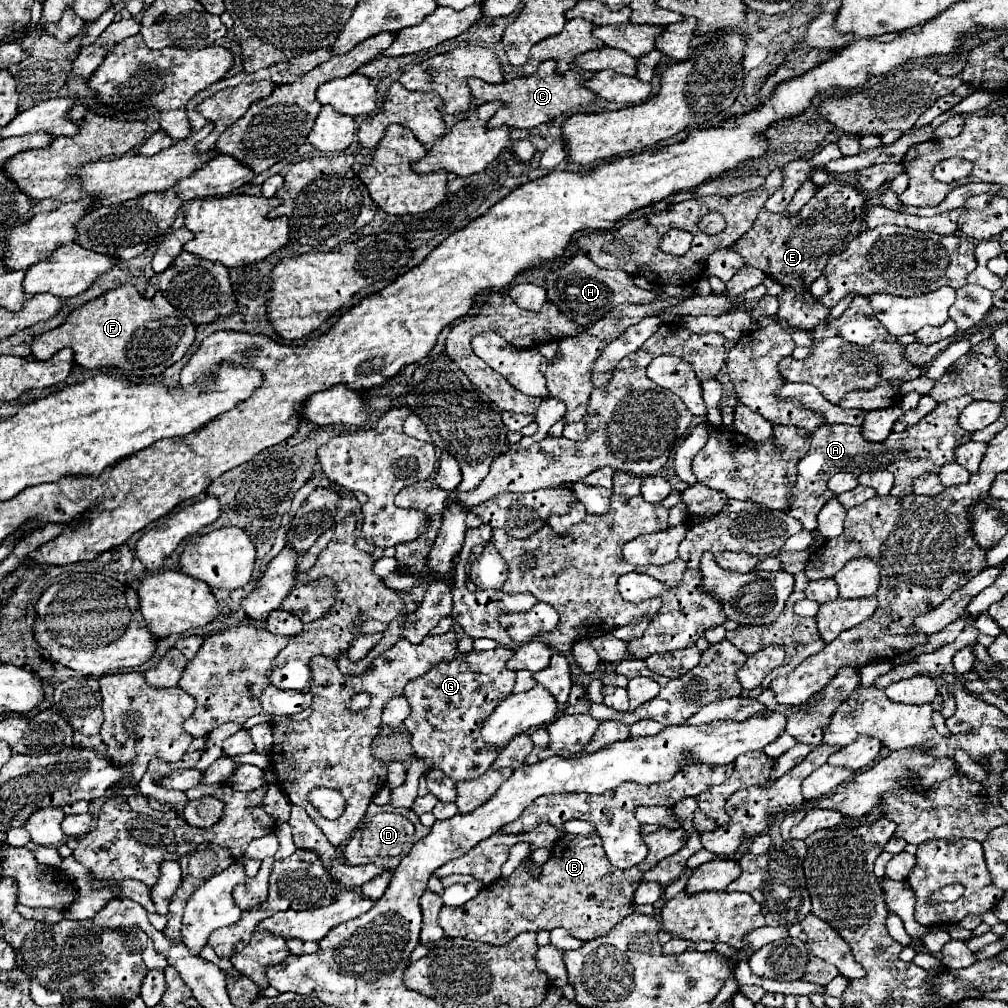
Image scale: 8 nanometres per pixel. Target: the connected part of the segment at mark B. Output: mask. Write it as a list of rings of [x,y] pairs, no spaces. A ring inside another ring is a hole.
[[[665,827],[642,835],[648,845],[648,857],[642,865],[632,869],[614,867],[604,849],[598,833],[594,835],[562,835],[550,851],[548,863],[542,867],[540,879],[528,875],[527,859],[506,879],[496,879],[484,887],[474,899],[460,907],[442,907],[440,927],[446,937],[464,937],[490,945],[504,945],[508,939],[522,931],[550,931],[564,927],[572,937],[592,941],[608,935],[626,915],[634,913],[634,893],[642,881],[642,873],[652,869],[664,857],[670,857],[684,845],[684,830]]]

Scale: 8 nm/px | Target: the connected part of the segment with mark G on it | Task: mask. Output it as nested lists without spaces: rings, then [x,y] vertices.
[[[498,645],[492,651],[472,651],[468,655],[460,653],[456,659],[438,663],[426,675],[408,681],[408,685],[404,687],[404,697],[410,703],[410,715],[408,719],[404,719],[404,727],[410,733],[412,739],[410,743],[416,751],[416,757],[432,759],[434,761],[432,767],[442,769],[454,783],[482,777],[498,755],[496,747],[484,747],[484,743],[480,743],[478,739],[480,739],[480,723],[496,709],[496,705],[502,699],[506,699],[512,693],[516,673],[506,667],[506,661],[510,657],[512,657],[512,649],[504,645]]]

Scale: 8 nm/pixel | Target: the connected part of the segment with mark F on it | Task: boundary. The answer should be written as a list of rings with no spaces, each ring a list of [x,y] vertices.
[[[126,283],[74,309],[60,327],[38,335],[32,343],[32,355],[46,361],[62,347],[70,347],[74,361],[82,367],[116,367],[136,377],[154,377],[180,361],[192,343],[192,321],[180,315],[164,295],[156,293],[152,299],[144,299],[134,285]]]

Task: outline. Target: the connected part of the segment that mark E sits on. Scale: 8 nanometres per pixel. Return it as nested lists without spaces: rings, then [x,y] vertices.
[[[832,179],[830,183],[820,187],[818,193],[796,215],[770,213],[762,209],[752,231],[748,231],[744,237],[740,237],[740,241],[734,243],[732,249],[744,257],[746,265],[760,269],[770,279],[782,283],[782,287],[792,289],[778,295],[778,315],[784,317],[792,327],[810,331],[830,315],[830,307],[822,307],[816,299],[814,305],[806,305],[802,301],[802,295],[810,293],[810,285],[824,273],[828,259],[844,251],[844,247],[848,247],[848,243],[862,233],[864,207],[868,199],[870,195],[850,181]]]

